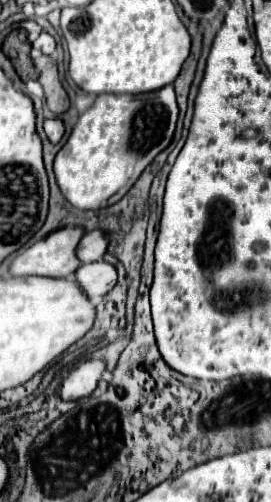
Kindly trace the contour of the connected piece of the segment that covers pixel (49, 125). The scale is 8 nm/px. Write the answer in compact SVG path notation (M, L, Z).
M46 119L44 121L44 133L50 139L50 143L58 143L64 135L64 123L60 119Z

